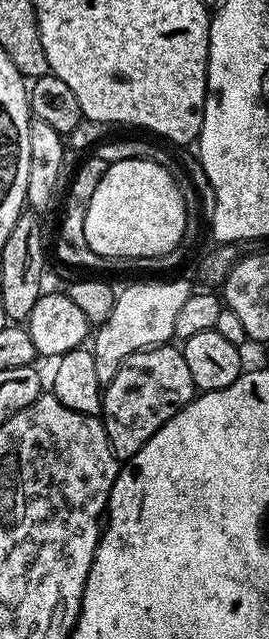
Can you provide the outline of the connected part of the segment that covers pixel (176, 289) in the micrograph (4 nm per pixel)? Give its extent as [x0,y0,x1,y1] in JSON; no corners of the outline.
[92,279,192,385]

